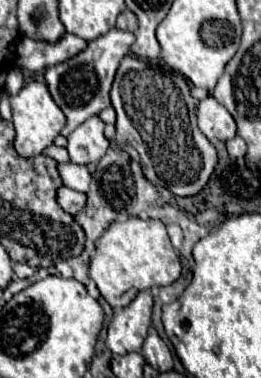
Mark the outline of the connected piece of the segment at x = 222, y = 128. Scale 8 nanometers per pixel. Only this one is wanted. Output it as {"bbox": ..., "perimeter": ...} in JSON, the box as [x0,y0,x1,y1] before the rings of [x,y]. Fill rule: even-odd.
{"bbox":[198,97,236,141],"perimeter":[[[206,97],[198,103],[198,127],[208,139],[226,141],[236,135],[232,115],[214,97]]]}

